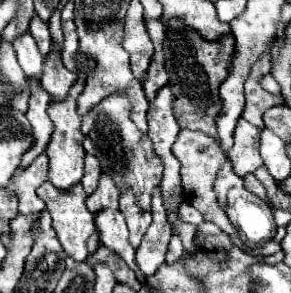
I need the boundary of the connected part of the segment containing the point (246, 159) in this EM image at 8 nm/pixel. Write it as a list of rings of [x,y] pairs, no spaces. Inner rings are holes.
[[[239,118],[235,128],[235,144],[229,152],[229,158],[239,176],[251,174],[263,165],[263,160],[259,156],[259,134],[259,128]]]

